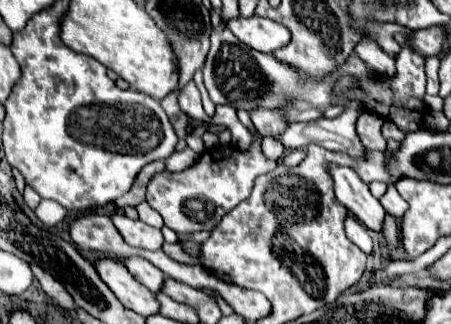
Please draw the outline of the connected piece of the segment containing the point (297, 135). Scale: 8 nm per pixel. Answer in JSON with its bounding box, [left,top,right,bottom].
[279,103,365,157]

